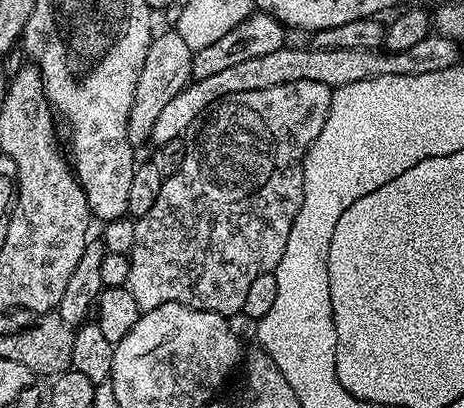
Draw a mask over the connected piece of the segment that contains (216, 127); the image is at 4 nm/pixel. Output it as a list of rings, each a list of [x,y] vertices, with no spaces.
[[[285,82],[285,86],[269,86],[269,90],[245,90],[245,94],[229,94],[221,98],[212,108],[206,108],[198,118],[189,125],[185,133],[185,147],[181,166],[171,176],[164,179],[161,194],[153,202],[149,214],[135,220],[136,238],[129,253],[131,265],[127,289],[137,301],[140,313],[153,310],[162,304],[184,304],[197,310],[209,310],[228,318],[238,317],[245,306],[245,297],[257,274],[274,272],[285,254],[285,242],[289,242],[289,230],[297,218],[297,210],[303,205],[303,159],[312,142],[321,134],[325,118],[329,114],[332,89],[321,82]]]

